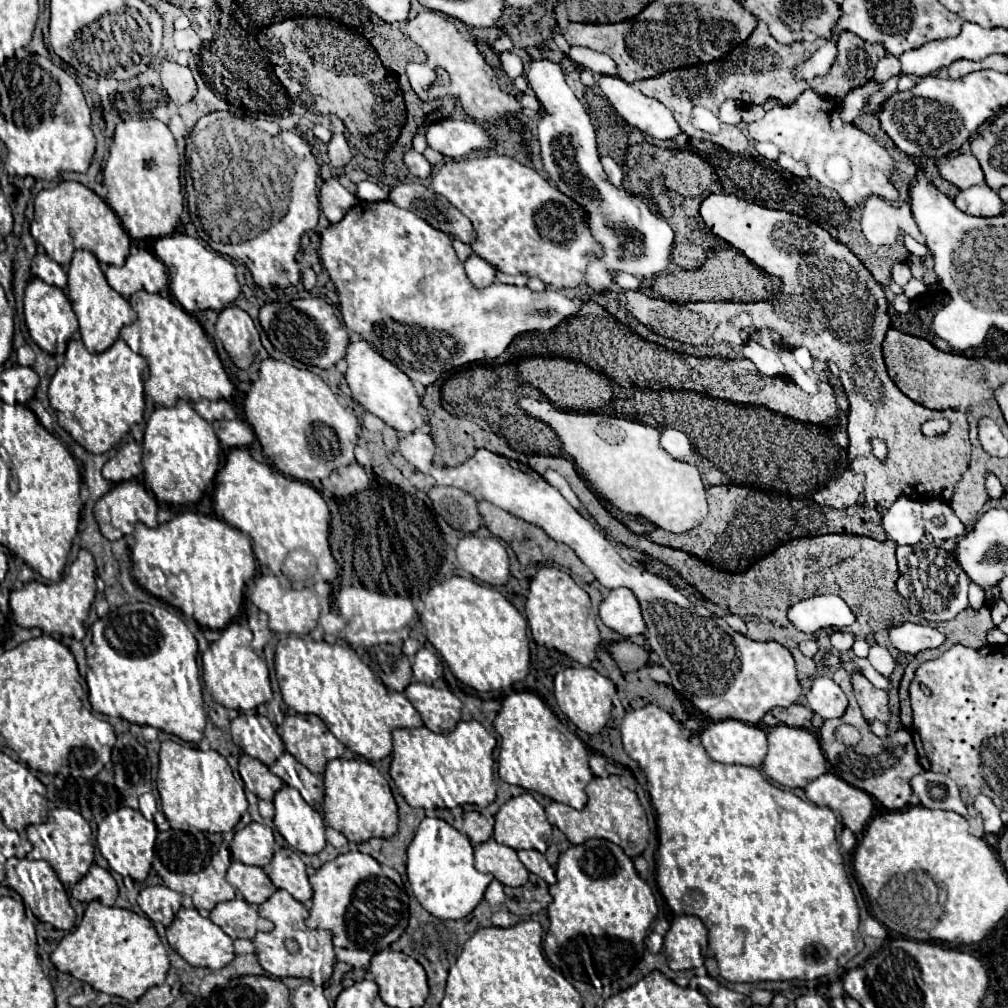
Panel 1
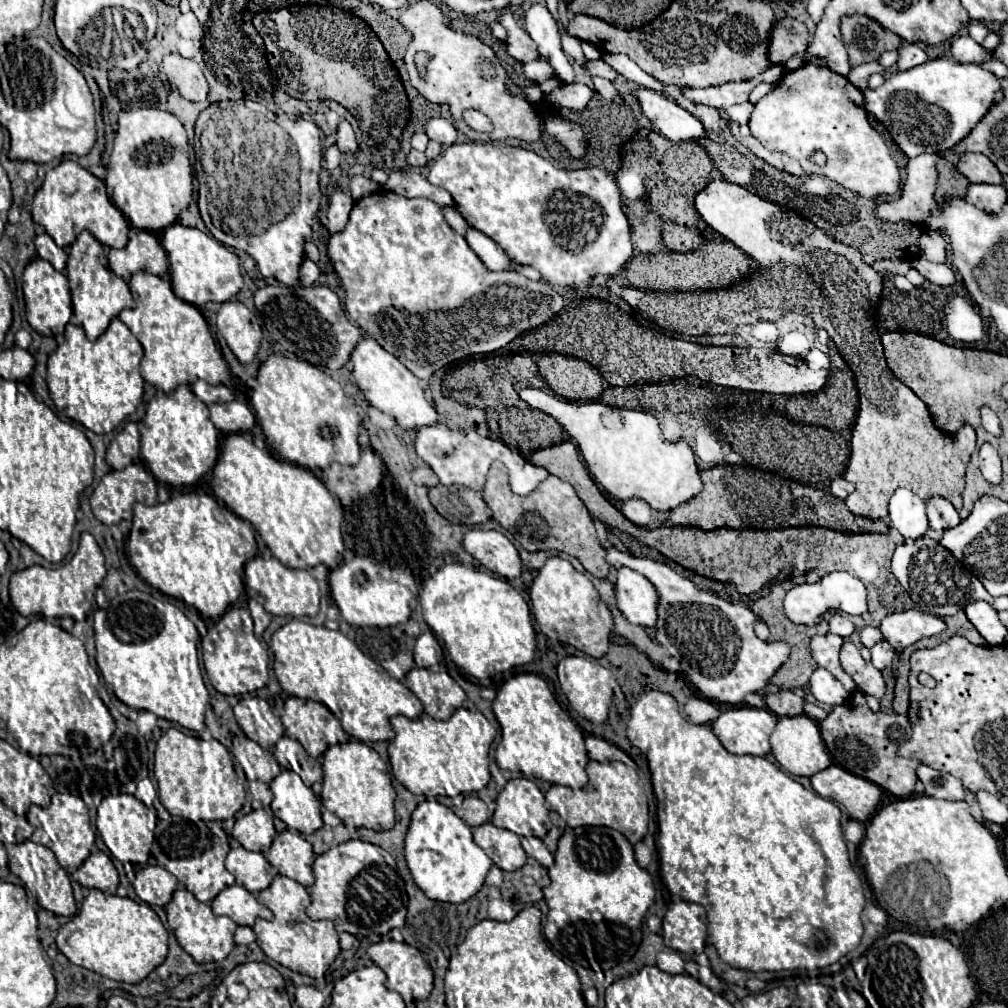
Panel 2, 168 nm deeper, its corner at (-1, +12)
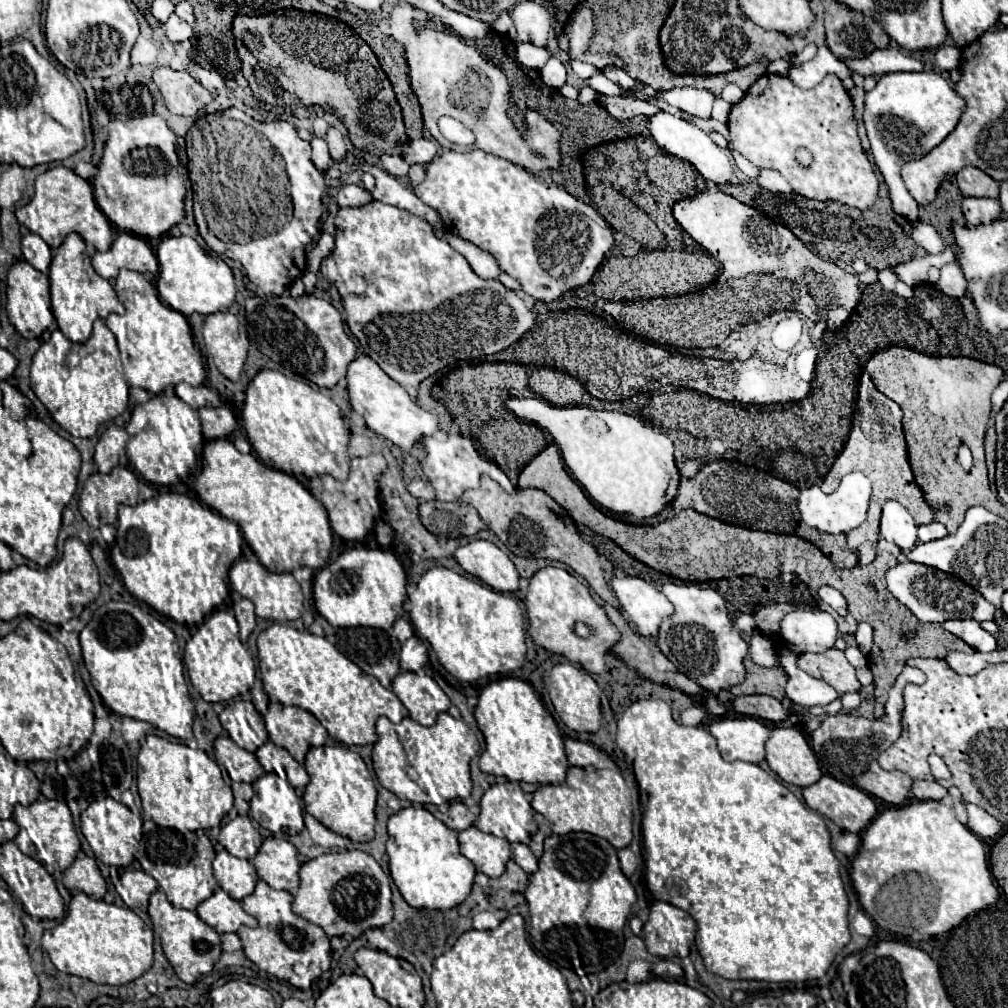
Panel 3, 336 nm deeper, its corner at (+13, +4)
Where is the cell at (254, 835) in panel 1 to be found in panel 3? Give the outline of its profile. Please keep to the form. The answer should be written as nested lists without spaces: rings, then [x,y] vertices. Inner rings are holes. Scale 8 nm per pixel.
[[[236,816],[230,820],[218,836],[218,842],[236,858],[252,860],[262,844],[260,832],[252,826],[252,820],[248,816]]]

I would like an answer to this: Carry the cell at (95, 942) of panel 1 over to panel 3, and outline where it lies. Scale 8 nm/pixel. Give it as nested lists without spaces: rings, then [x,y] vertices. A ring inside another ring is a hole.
[[[82,892],[72,896],[68,916],[42,936],[42,948],[60,972],[110,986],[128,984],[152,968],[152,942],[152,928],[130,908],[120,908],[104,900],[90,900]]]

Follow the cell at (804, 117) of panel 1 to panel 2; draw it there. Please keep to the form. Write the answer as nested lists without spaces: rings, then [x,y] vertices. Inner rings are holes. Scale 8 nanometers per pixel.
[[[804,64],[784,72],[776,88],[754,106],[748,126],[766,150],[796,158],[808,176],[826,176],[872,200],[894,194],[900,186],[900,170],[882,136],[868,122],[862,92],[848,78],[826,66]],[[814,150],[822,150],[828,156],[826,166],[816,166],[808,160]]]

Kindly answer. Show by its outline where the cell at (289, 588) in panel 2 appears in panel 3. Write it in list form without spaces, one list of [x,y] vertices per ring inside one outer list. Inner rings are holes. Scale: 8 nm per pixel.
[[[238,560],[230,568],[230,587],[252,600],[256,606],[256,616],[272,622],[292,622],[302,616],[302,590],[292,574],[272,574],[260,562]]]

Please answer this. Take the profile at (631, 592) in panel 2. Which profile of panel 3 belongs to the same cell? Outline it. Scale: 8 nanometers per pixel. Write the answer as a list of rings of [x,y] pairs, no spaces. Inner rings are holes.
[[[612,576],[610,586],[620,602],[620,612],[640,636],[656,636],[660,622],[674,612],[668,598],[642,578]]]

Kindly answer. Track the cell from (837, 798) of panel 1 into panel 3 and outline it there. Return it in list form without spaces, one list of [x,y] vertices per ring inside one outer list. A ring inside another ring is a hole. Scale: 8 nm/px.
[[[822,776],[812,786],[802,788],[802,796],[808,808],[824,814],[848,832],[862,832],[876,816],[876,804],[866,792],[832,776]]]

